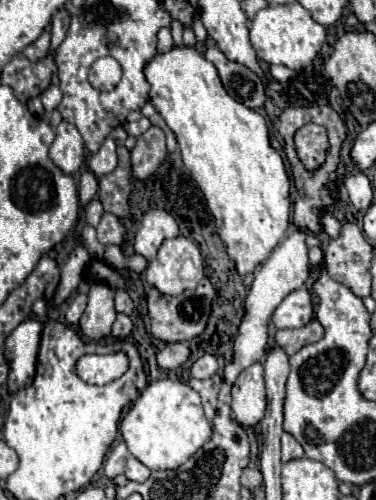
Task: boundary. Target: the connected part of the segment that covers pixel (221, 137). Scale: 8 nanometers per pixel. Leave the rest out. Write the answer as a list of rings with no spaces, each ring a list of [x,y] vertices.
[[[171,48],[171,52],[155,56],[147,64],[145,76],[151,84],[149,102],[157,108],[157,112],[165,118],[167,126],[175,132],[177,144],[181,146],[183,164],[191,172],[205,200],[209,200],[209,212],[215,218],[217,232],[227,248],[227,254],[235,262],[239,276],[245,278],[267,260],[267,256],[283,240],[291,224],[291,182],[281,154],[269,144],[267,122],[259,112],[239,104],[225,92],[215,66],[207,62],[197,48]]]

